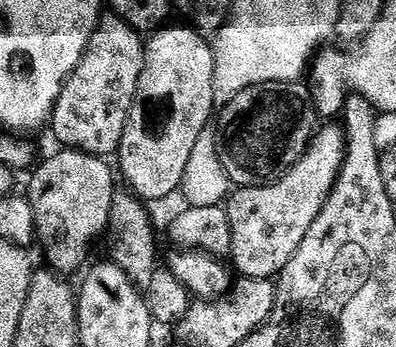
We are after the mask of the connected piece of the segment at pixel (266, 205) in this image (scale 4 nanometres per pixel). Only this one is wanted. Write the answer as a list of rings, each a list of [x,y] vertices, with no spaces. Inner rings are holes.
[[[321,126],[313,135],[306,153],[282,178],[261,187],[236,187],[229,194],[226,210],[230,217],[230,260],[231,266],[237,272],[240,270],[243,278],[275,280],[279,276],[328,199],[343,160],[344,134],[341,128]]]

